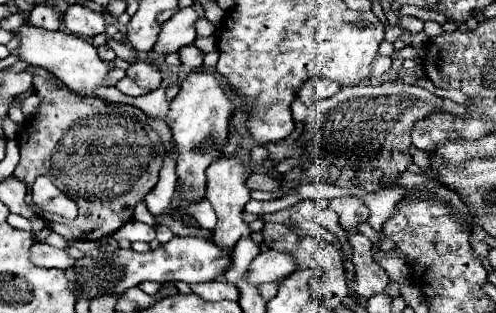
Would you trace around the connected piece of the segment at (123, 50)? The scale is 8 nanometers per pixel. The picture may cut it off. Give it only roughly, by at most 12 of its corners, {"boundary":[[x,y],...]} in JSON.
{"boundary":[[109,39],[107,45],[117,57],[128,61],[133,53],[131,46]]}

